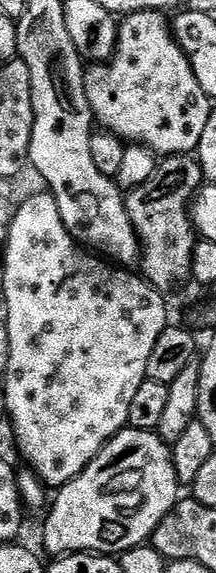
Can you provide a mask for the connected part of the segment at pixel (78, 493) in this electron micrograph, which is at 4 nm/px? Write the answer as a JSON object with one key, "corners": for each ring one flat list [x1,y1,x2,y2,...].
{"corners":[[132,427,117,432,114,437,89,461,89,465,73,481,54,492,43,523,43,547,51,557,76,553,98,553,118,557,124,551,144,546,161,525,161,521,175,508,181,498,177,473,173,469,168,443,153,431,138,431]]}

